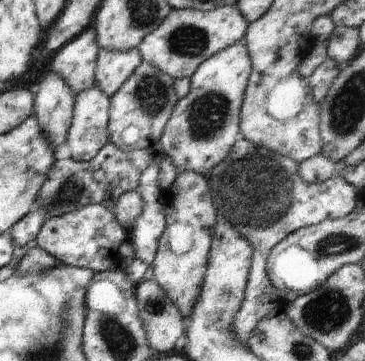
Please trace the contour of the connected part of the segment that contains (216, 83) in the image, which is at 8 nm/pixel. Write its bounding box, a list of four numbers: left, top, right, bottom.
[160,37,252,176]

